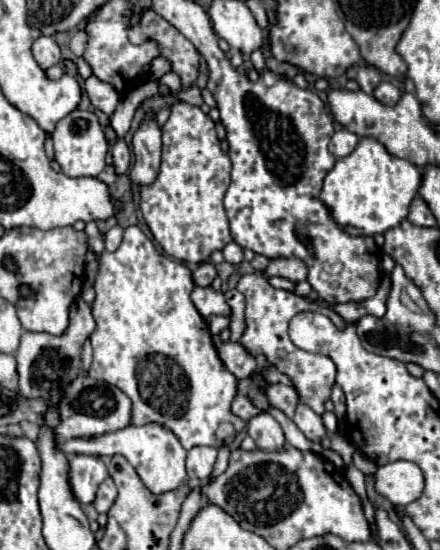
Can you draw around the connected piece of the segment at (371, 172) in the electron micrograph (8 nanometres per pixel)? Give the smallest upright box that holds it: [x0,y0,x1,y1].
[321,137,421,235]

